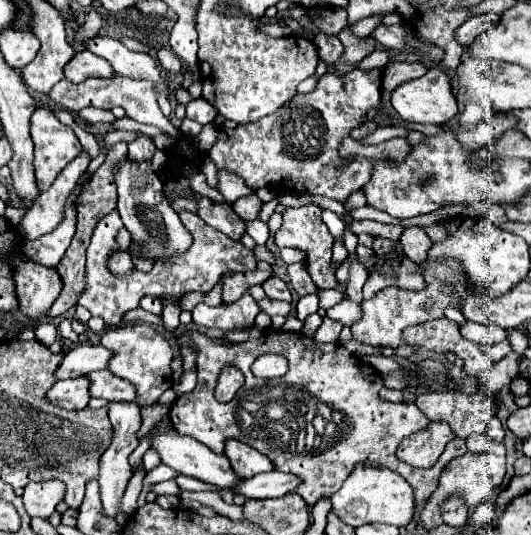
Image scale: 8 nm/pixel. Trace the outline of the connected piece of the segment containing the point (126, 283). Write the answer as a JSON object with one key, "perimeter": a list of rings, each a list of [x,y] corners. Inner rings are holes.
{"perimeter":[[[112,210],[110,214],[106,214],[98,222],[98,226],[96,226],[96,230],[92,234],[90,246],[86,250],[86,256],[88,256],[88,264],[86,264],[86,288],[78,296],[78,304],[84,306],[84,308],[88,308],[92,312],[92,316],[102,316],[108,326],[118,326],[122,314],[128,312],[128,310],[132,310],[132,308],[138,308],[140,298],[146,296],[146,294],[160,298],[164,294],[184,296],[186,292],[192,292],[192,290],[210,292],[218,284],[220,276],[226,270],[248,272],[248,270],[254,270],[256,268],[254,252],[248,250],[242,242],[236,242],[236,240],[228,238],[226,234],[222,234],[222,232],[206,226],[198,218],[198,214],[180,212],[180,218],[188,226],[190,234],[194,236],[194,244],[190,246],[190,250],[186,252],[186,256],[182,256],[182,258],[170,258],[166,262],[154,262],[154,268],[148,274],[134,270],[130,276],[118,278],[118,276],[114,276],[108,270],[106,262],[108,262],[108,256],[112,254],[112,250],[118,250],[116,234],[122,228],[122,220],[120,220],[118,210]]]}

